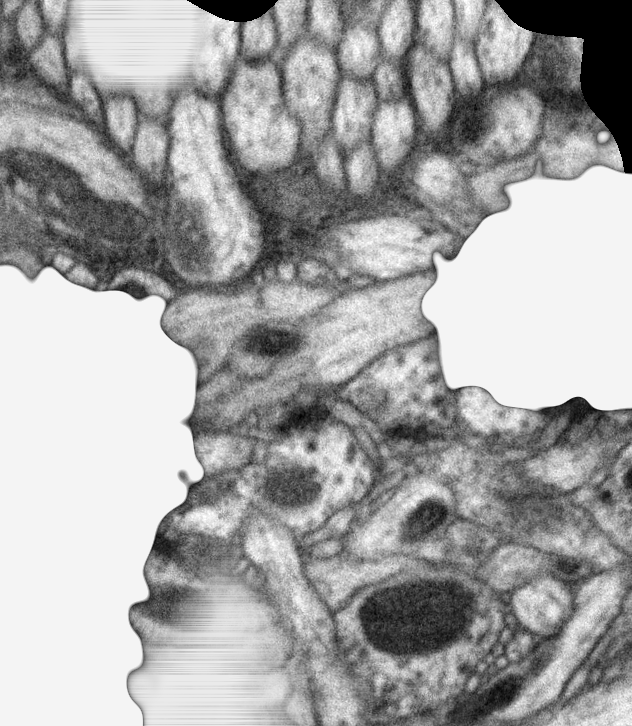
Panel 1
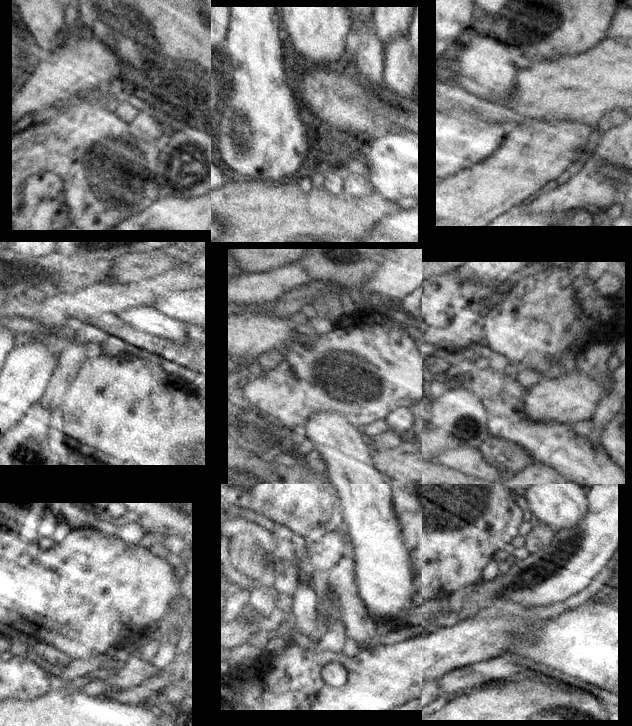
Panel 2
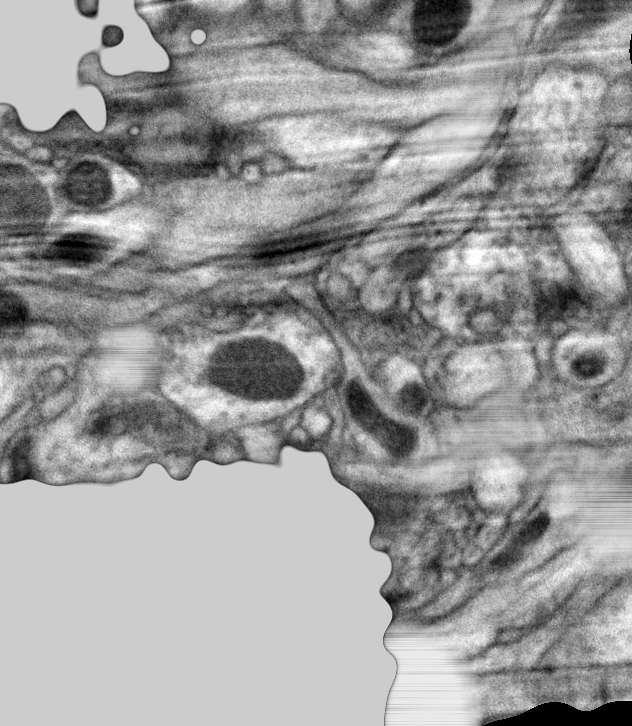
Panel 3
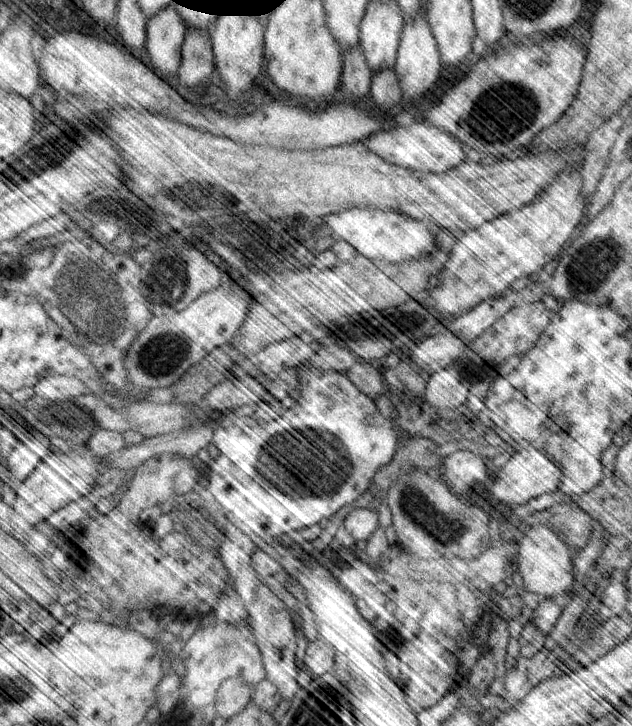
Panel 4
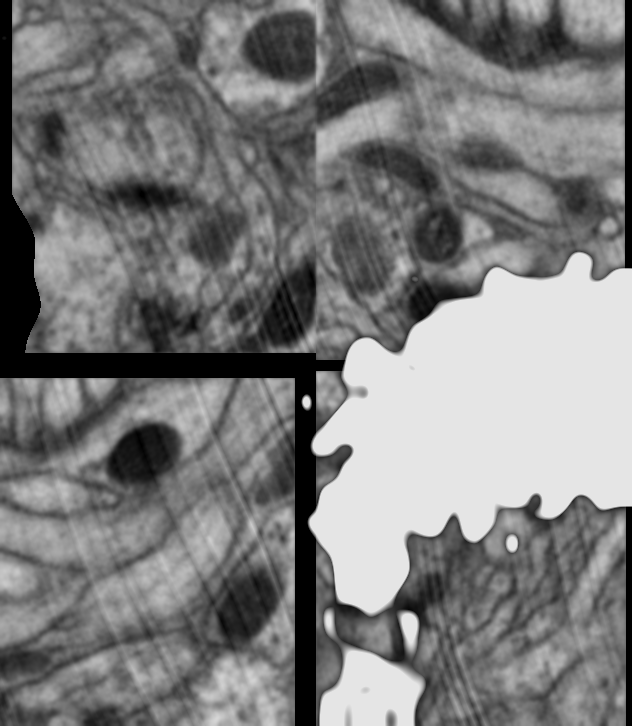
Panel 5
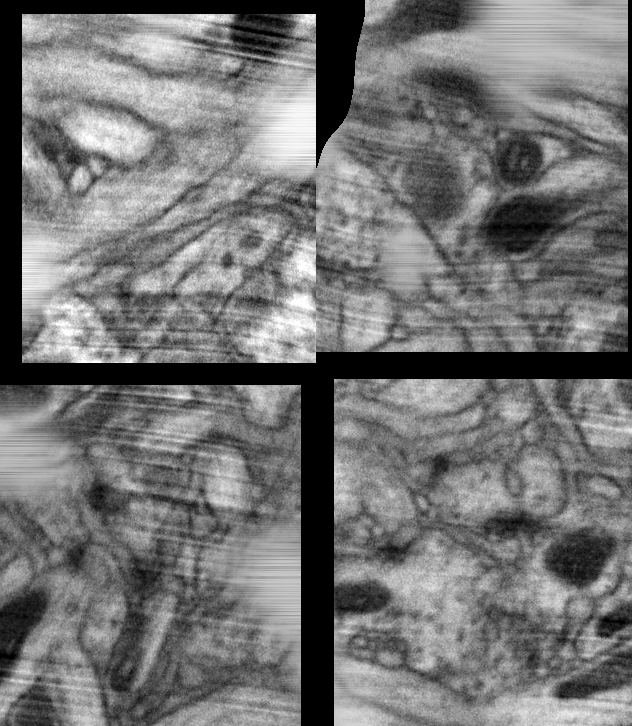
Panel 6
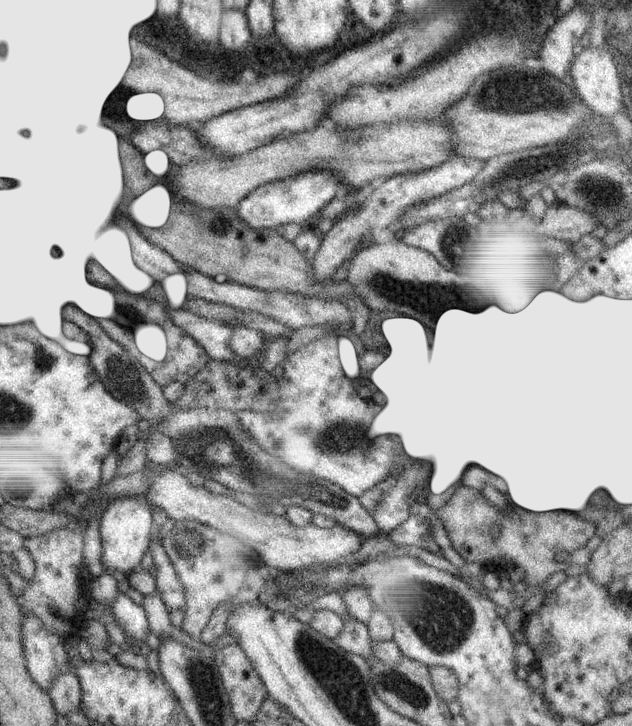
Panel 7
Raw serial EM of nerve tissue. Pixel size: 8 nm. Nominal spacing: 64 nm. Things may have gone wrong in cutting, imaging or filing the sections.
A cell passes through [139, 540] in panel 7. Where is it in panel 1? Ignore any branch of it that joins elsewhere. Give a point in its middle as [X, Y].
[543, 606]

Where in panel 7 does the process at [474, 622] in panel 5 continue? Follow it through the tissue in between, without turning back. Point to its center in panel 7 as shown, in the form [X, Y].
[130, 616]

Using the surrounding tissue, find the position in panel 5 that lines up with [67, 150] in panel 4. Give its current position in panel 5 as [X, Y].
[352, 99]

